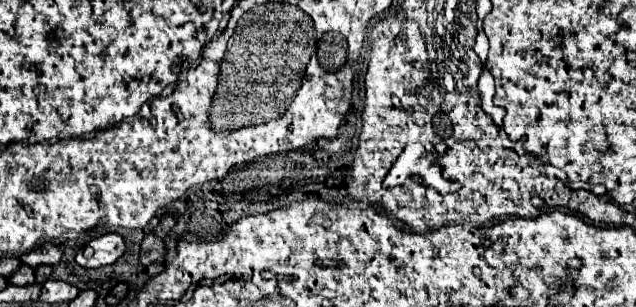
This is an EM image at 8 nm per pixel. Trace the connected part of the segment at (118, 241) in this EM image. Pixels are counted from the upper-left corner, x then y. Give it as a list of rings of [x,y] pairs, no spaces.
[[[106,233],[88,243],[90,253],[80,249],[76,253],[76,263],[82,267],[102,267],[114,263],[124,253],[124,239],[118,233]]]

